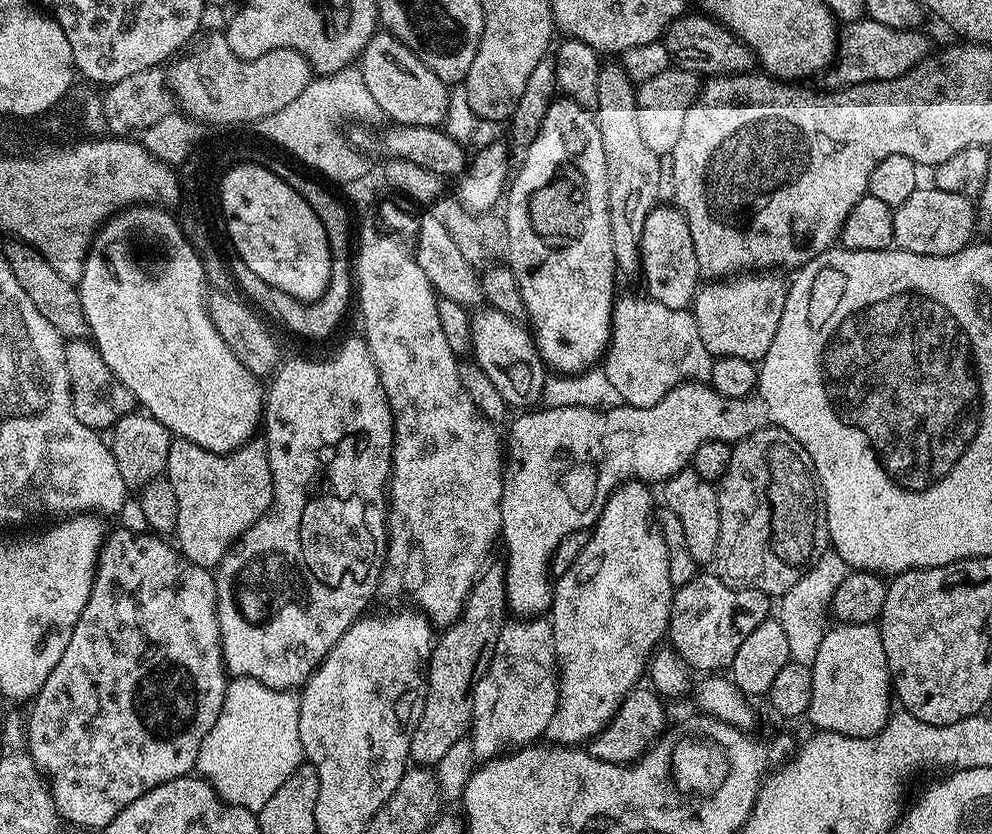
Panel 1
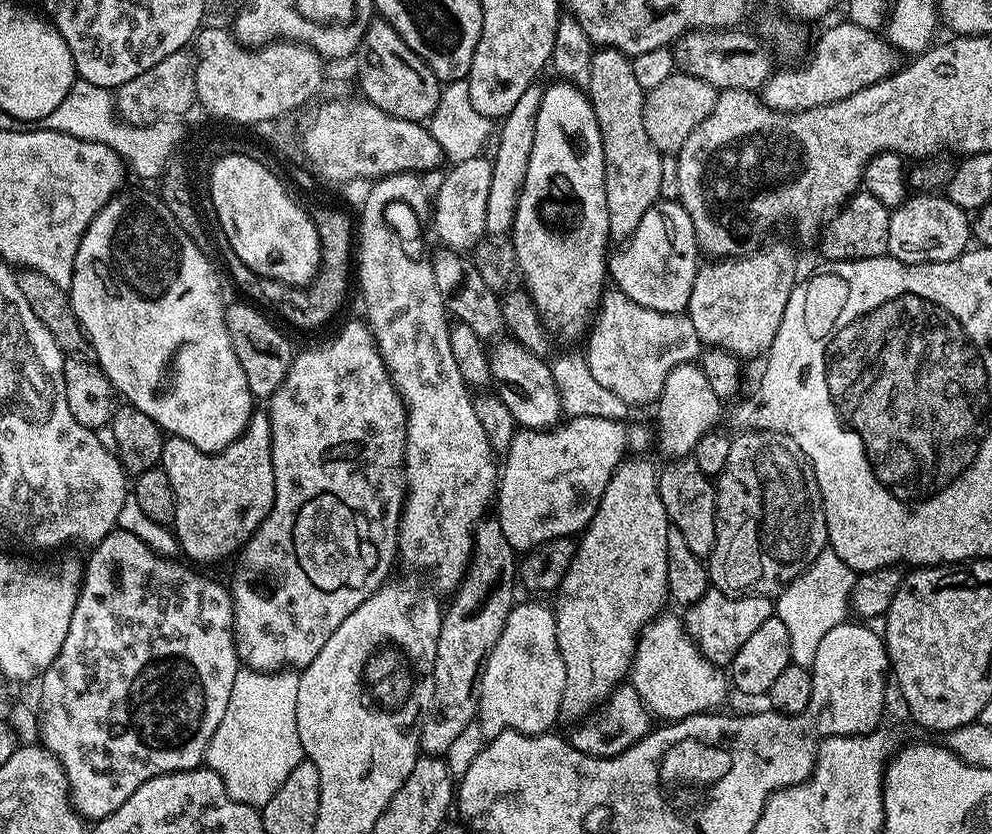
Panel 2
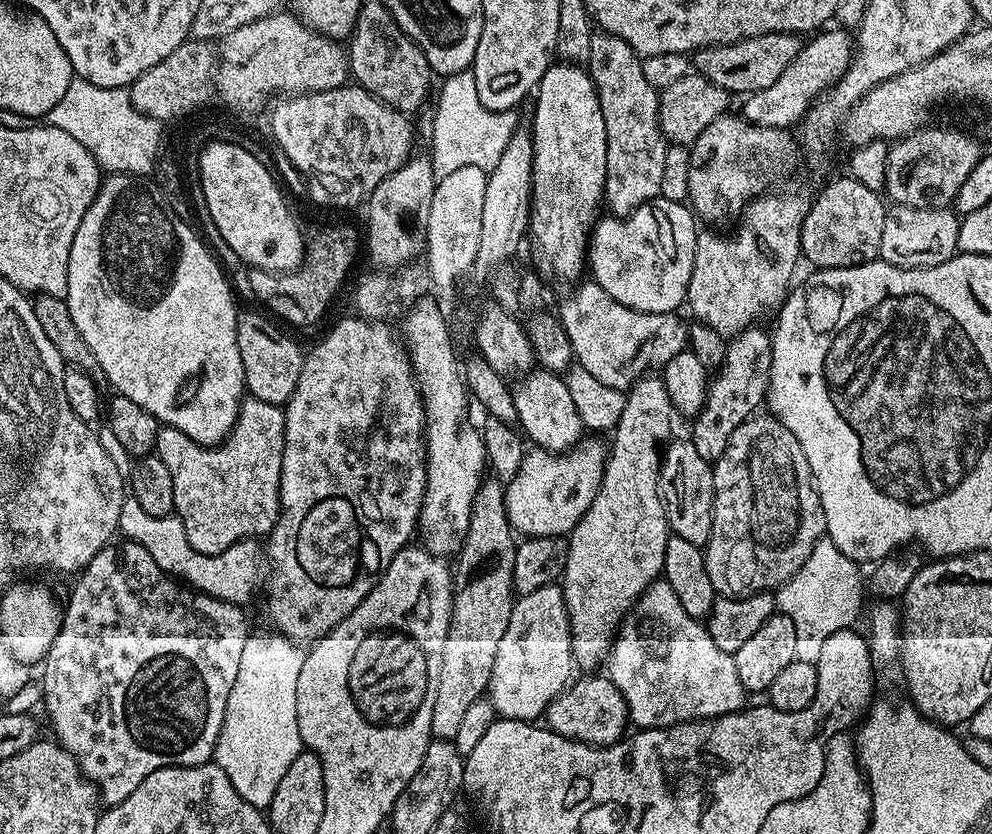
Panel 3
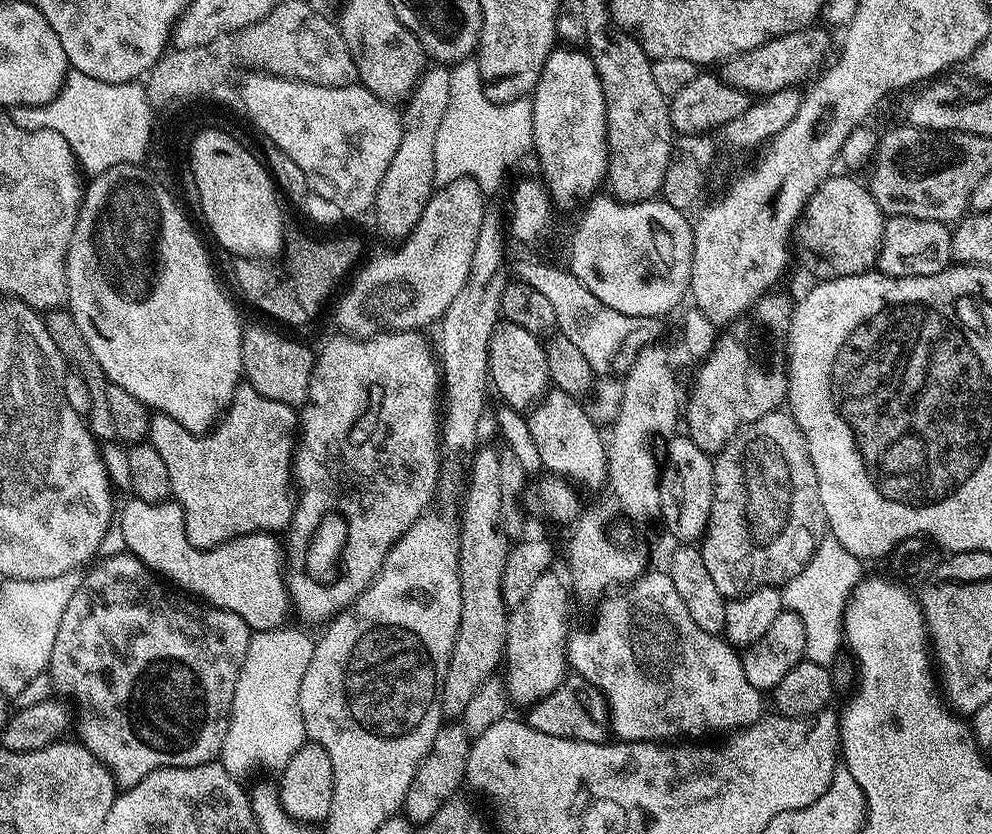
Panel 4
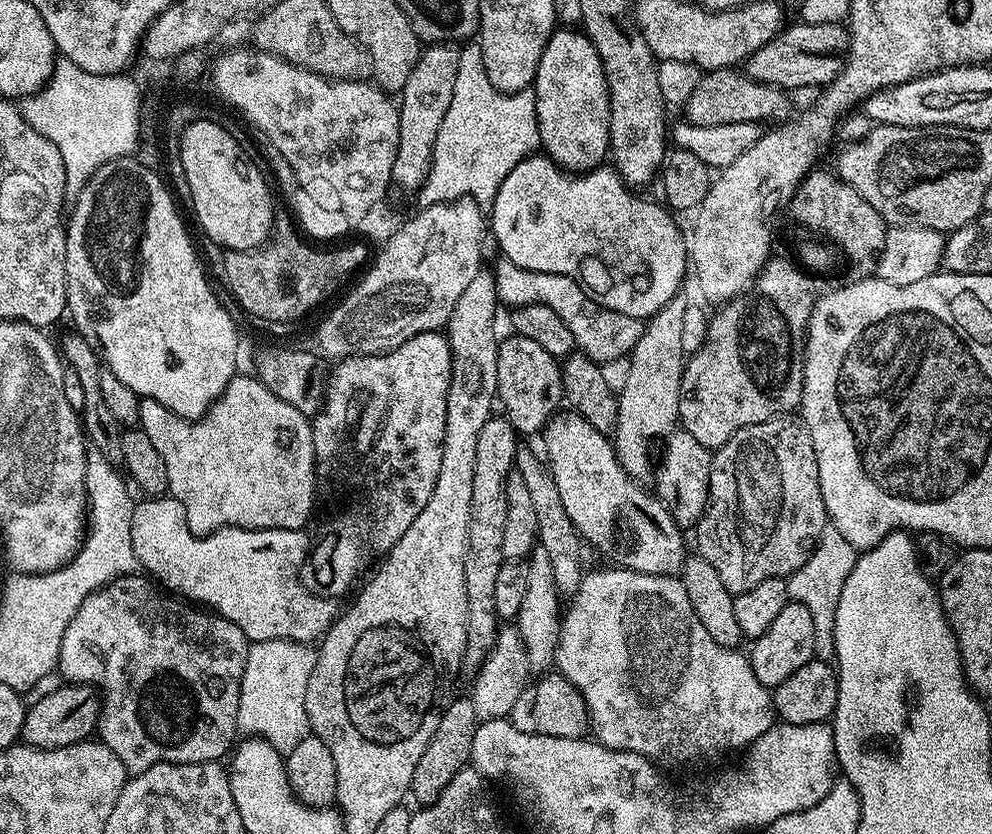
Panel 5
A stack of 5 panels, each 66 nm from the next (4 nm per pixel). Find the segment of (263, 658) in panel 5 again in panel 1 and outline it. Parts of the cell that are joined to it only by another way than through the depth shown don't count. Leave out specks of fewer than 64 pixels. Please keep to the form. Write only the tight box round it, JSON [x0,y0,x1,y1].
[195,676,305,813]

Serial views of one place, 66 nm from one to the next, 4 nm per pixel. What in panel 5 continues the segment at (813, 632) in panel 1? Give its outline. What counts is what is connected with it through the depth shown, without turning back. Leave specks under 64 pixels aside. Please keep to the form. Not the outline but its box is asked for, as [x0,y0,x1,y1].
[787,526,858,658]

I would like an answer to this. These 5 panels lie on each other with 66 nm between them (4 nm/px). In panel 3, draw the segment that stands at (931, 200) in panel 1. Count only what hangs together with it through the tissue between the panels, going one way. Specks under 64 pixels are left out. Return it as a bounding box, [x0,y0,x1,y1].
[879,204,961,268]

